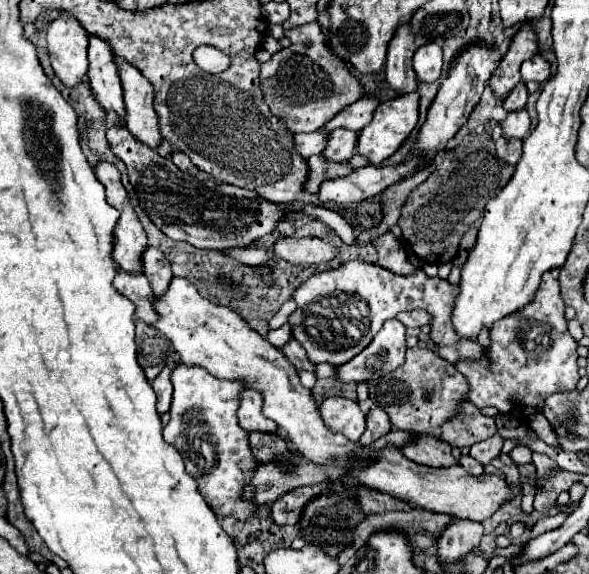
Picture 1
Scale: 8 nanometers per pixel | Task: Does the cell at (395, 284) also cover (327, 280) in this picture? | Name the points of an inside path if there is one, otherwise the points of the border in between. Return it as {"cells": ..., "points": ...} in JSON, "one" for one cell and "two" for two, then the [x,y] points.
{"cells":"one","points":[[381,293],[332,274]]}

